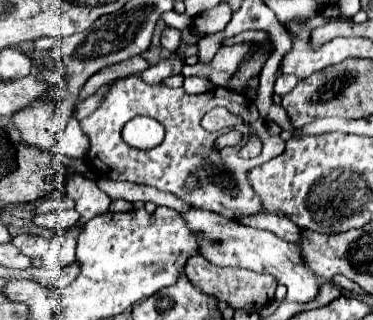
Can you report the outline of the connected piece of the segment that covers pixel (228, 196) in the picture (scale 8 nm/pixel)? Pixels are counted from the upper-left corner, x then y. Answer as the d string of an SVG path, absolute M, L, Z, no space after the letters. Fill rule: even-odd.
M127 76L111 82L109 92L105 94L99 108L81 120L81 130L89 136L89 160L97 168L97 172L111 180L127 180L137 184L147 184L157 190L170 192L195 208L207 208L209 212L217 212L229 220L239 220L243 216L253 216L263 210L261 198L251 190L247 174L271 158L279 156L285 150L285 142L281 136L271 136L265 120L259 116L255 102L241 92L227 88L213 88L205 94L191 96L183 88L167 88L167 86L151 86L143 82L139 76ZM215 106L225 106L229 112L245 112L243 118L257 130L257 136L263 140L263 152L257 158L243 160L235 152L231 152L231 164L225 162L227 154L215 152L215 134L209 134L201 128L201 118ZM133 116L151 116L165 128L165 138L161 146L151 150L137 150L123 142L121 128ZM189 176L199 180L199 188L187 190L185 182Z

